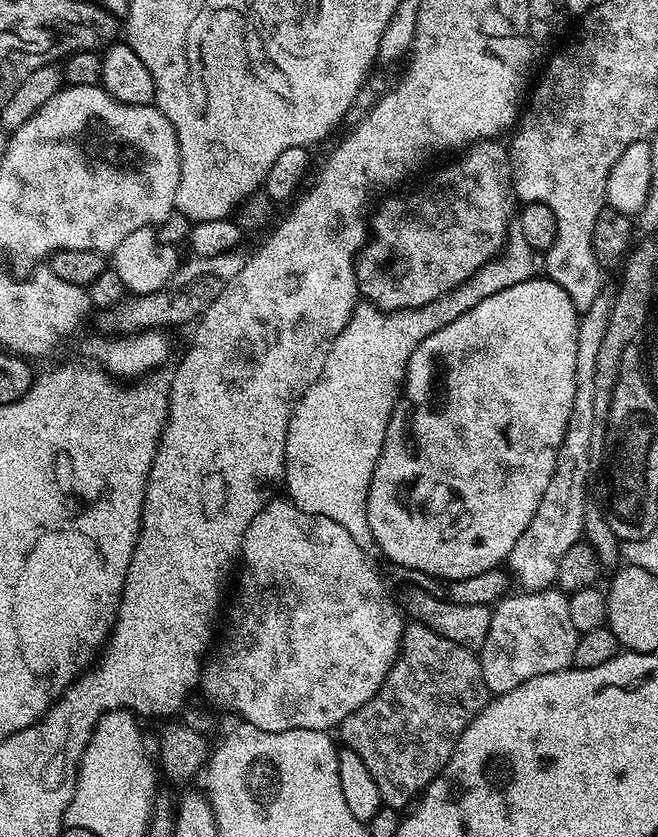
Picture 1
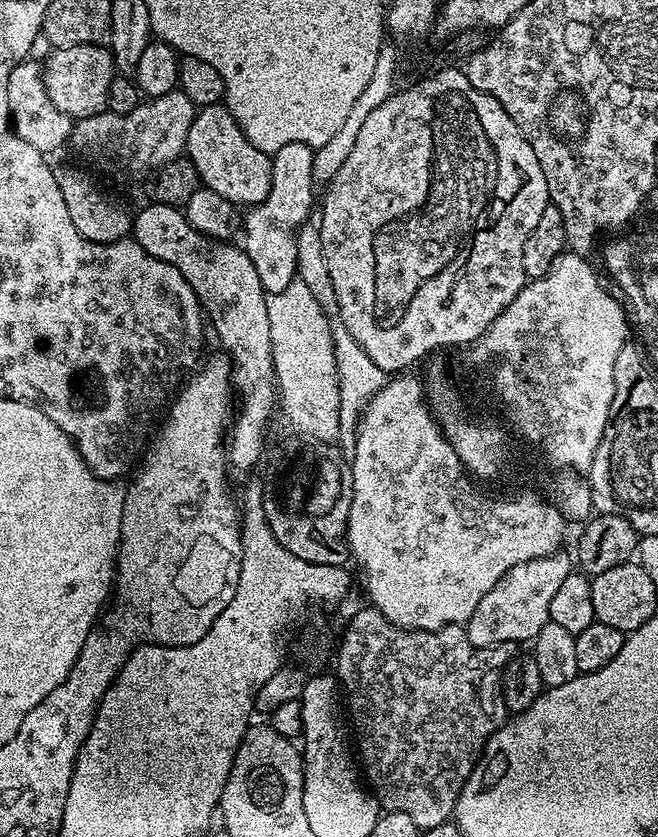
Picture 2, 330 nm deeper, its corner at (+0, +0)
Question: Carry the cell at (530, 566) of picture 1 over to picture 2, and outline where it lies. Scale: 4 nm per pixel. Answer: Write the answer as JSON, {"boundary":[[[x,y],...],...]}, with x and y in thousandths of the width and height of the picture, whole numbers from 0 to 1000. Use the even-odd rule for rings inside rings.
{"boundary":[[[857,662],[812,667],[781,676],[745,705],[739,705],[733,719],[711,740],[708,754],[723,774],[743,774],[748,769],[784,769],[790,765],[813,766],[824,748],[836,744],[836,714],[854,700],[854,695],[872,682],[872,674]]]}

